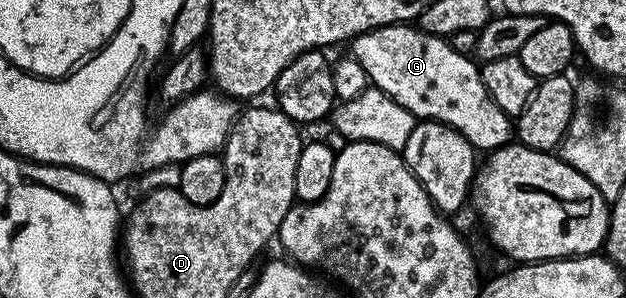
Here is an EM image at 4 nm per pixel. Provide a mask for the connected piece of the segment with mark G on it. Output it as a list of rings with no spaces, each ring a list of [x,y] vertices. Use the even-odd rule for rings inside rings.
[[[396,25],[379,27],[375,31],[358,35],[357,38],[350,40],[350,47],[350,58],[357,60],[361,69],[365,69],[368,80],[390,99],[397,101],[397,105],[409,109],[409,113],[415,116],[416,120],[434,119],[437,123],[444,123],[457,129],[457,133],[461,133],[461,137],[471,142],[479,153],[490,153],[512,142],[512,116],[497,109],[497,105],[489,97],[483,84],[480,64],[471,55],[457,53],[457,49],[453,49],[444,36],[430,35],[415,25]]]

